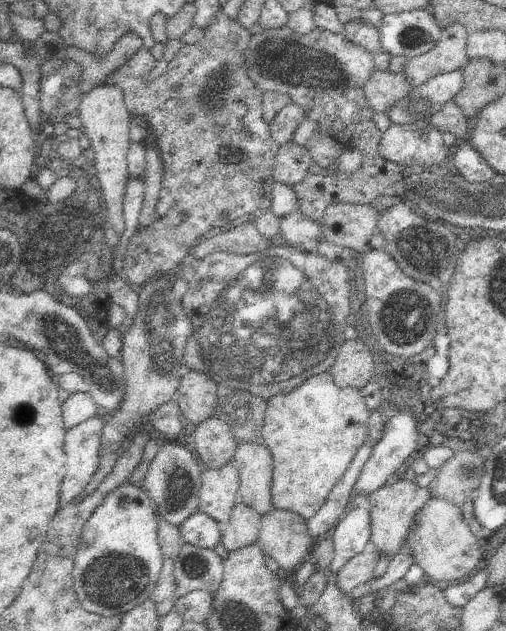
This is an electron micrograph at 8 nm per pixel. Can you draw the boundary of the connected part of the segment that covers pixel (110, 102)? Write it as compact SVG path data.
M104 84L96 87L89 93L83 95L81 105L78 108L78 116L81 119L85 134L91 140L91 148L95 154L96 176L104 192L106 200L106 210L110 224L120 236L125 229L123 215L123 198L129 181L127 167L127 154L130 148L130 123L132 116L126 108L124 100L124 90L120 86Z

